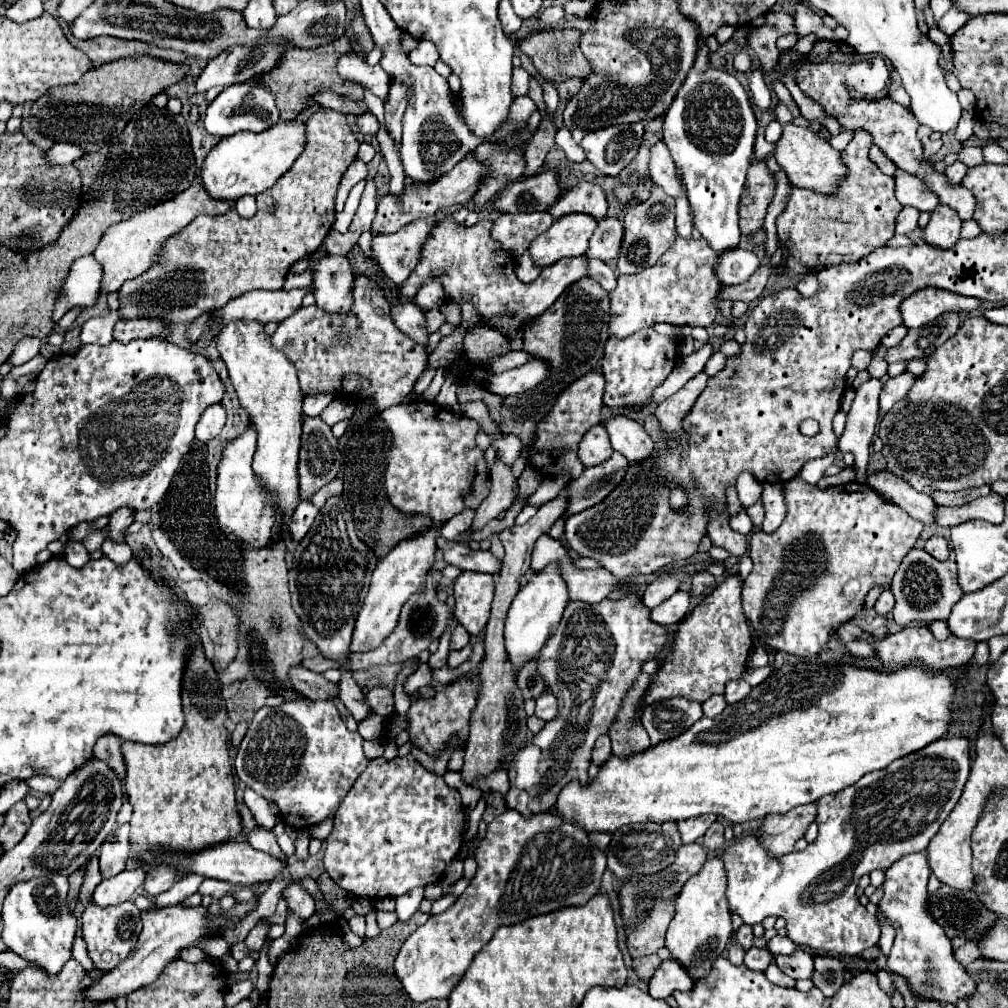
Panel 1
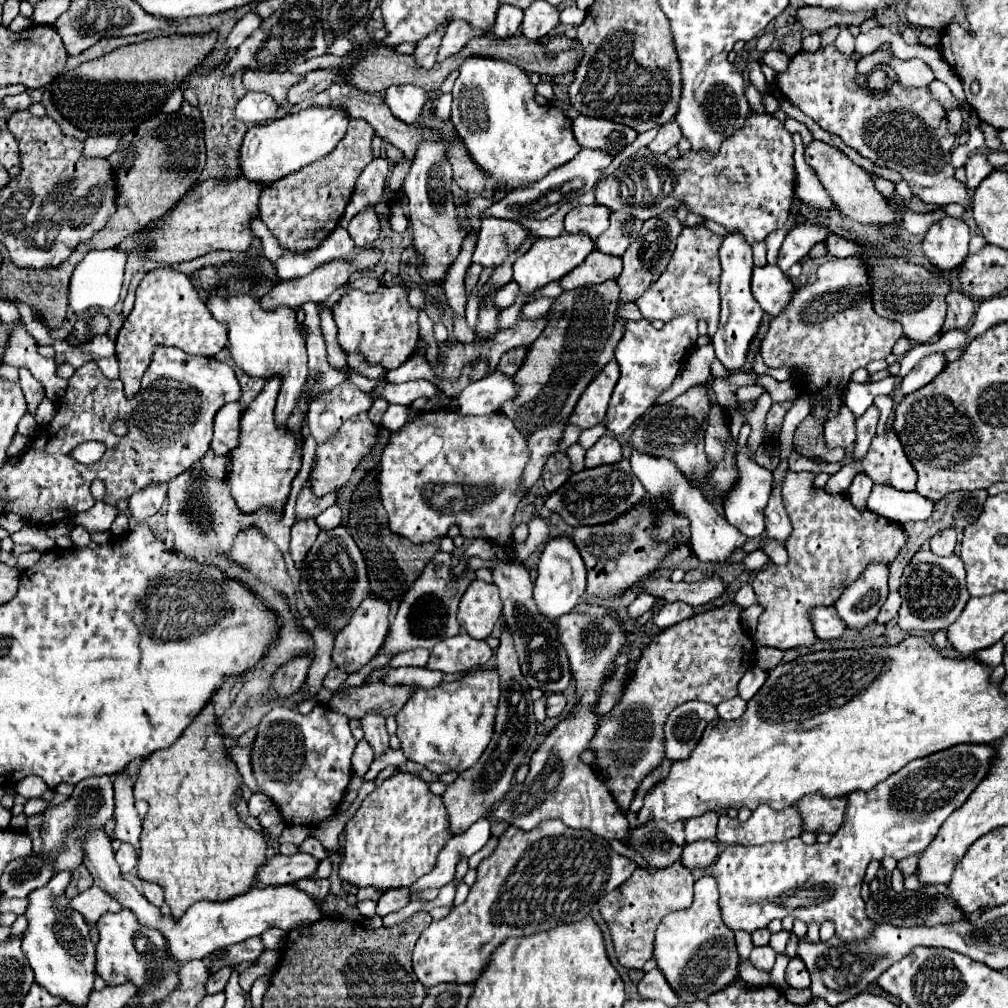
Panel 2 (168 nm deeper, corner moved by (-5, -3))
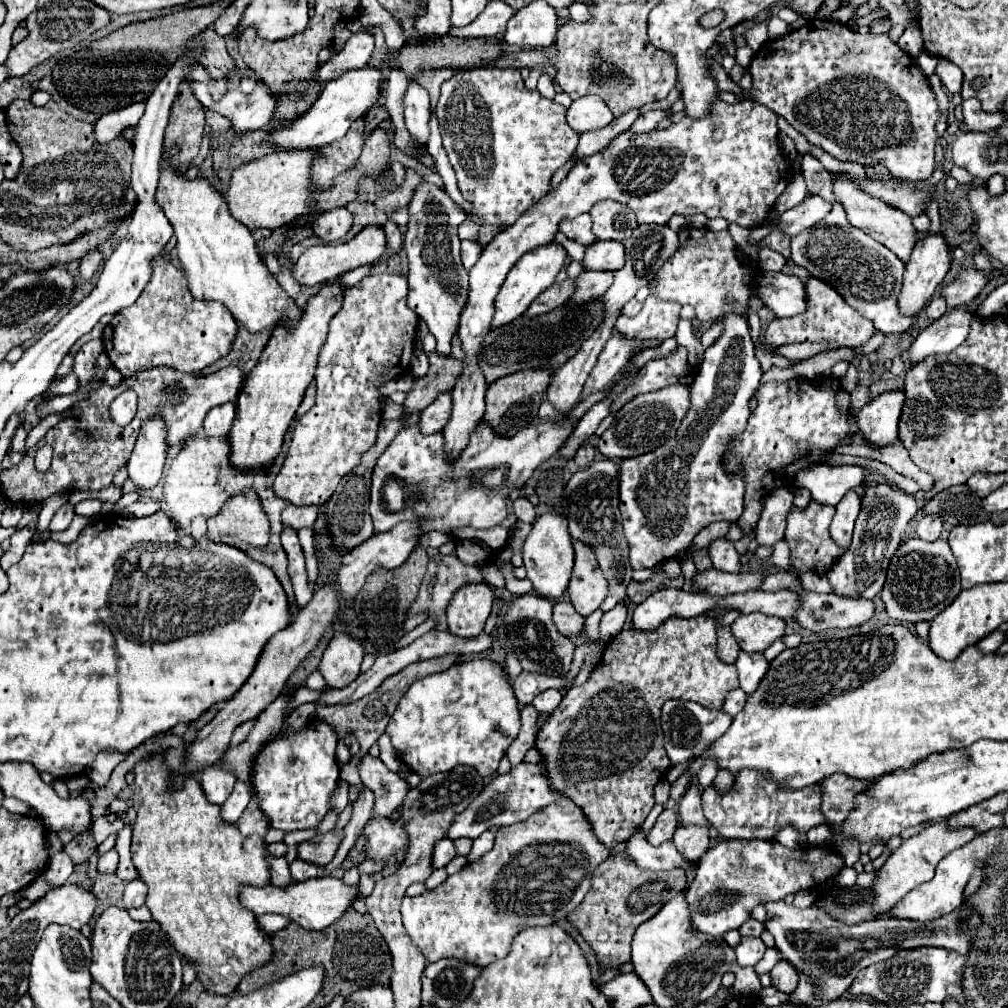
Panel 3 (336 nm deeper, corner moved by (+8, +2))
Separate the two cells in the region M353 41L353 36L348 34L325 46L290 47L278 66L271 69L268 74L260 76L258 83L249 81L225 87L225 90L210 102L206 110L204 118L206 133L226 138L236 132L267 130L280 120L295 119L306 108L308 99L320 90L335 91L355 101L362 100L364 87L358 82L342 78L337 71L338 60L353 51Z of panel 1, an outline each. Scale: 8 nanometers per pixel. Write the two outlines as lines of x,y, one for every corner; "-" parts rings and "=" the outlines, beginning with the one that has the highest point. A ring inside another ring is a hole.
351,34
340,36
337,40
325,46
315,48
290,47
279,61
278,66
271,69
268,74
260,76
259,85
273,93
276,106
280,113
280,120
295,119
306,108
308,99
316,91
331,90
352,100
359,101
364,98
364,87
358,82
342,78
337,71
337,62
342,56
353,51
353,36
=
249,81
225,87
225,90
210,102
205,113
204,127
208,135
226,138
236,132
261,132
279,121
280,113
273,93
259,83

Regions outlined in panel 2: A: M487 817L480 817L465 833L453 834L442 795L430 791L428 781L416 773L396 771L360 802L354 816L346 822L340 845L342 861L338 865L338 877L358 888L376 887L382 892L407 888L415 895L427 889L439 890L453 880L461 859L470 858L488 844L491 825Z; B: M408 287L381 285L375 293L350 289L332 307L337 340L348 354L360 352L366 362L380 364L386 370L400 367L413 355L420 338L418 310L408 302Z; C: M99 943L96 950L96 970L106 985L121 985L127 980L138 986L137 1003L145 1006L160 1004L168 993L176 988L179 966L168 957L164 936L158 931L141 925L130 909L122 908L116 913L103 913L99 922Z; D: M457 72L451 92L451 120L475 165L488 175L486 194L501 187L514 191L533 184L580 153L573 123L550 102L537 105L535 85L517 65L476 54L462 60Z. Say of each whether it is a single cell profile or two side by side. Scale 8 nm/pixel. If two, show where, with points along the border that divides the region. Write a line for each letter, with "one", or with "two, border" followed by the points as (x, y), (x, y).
A: two, border (454, 834), (437, 855), (434, 867), (407, 888)
B: one
C: one
D: one

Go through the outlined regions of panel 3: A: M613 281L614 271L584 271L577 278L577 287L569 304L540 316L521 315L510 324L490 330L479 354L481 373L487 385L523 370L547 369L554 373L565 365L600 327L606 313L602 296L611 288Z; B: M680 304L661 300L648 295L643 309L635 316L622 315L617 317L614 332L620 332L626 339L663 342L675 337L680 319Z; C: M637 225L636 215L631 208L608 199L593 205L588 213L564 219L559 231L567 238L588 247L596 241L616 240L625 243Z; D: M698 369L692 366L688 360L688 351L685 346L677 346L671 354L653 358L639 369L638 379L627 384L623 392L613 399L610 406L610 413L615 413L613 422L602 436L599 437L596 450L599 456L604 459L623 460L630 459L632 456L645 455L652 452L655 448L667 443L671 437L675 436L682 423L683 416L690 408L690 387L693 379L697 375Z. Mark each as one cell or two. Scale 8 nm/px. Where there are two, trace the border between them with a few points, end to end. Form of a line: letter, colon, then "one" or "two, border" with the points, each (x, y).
A: two, border (601, 297), (598, 295), (576, 304), (569, 304)
B: one
C: two, border (589, 213), (591, 230), (598, 240)
D: two, border (689, 387), (682, 383), (673, 383), (655, 391), (638, 393), (616, 411)

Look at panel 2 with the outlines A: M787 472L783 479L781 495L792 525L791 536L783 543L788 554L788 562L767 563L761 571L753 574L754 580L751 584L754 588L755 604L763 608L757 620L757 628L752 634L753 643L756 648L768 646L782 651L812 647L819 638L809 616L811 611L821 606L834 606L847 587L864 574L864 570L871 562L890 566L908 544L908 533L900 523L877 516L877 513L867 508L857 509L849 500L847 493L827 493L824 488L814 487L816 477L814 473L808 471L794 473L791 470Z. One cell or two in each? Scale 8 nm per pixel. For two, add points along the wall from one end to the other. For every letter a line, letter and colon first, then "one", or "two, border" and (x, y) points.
A: one

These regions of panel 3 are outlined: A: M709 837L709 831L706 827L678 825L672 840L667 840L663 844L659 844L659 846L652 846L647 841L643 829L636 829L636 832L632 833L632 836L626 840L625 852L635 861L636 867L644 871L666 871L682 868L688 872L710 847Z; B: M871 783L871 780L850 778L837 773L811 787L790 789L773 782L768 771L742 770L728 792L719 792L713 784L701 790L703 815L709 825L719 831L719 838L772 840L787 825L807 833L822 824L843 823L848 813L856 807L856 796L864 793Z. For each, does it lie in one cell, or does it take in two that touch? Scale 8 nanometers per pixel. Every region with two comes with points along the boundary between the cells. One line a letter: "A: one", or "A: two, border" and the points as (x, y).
A: two, border (672, 840), (676, 849), (693, 865)
B: two, border (820, 783), (821, 812), (826, 823)

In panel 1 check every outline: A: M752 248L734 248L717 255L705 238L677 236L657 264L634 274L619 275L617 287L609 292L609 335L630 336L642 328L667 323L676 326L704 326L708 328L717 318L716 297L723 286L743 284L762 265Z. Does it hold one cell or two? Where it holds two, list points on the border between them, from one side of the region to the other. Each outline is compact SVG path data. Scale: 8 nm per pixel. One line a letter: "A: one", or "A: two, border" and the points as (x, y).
A: two, border (718, 255), (714, 269), (723, 285)

